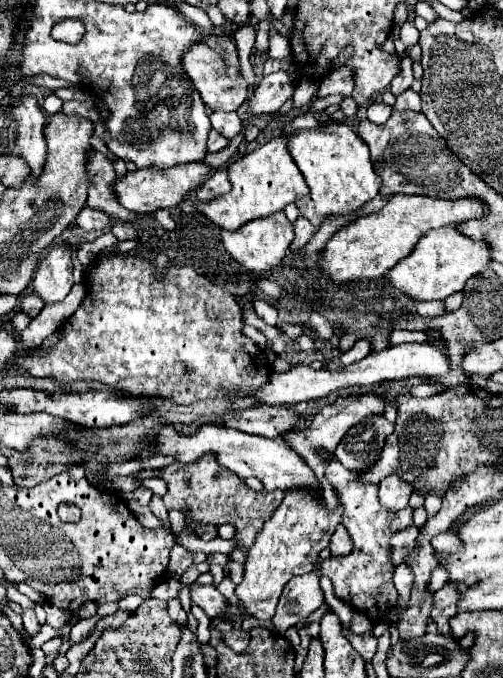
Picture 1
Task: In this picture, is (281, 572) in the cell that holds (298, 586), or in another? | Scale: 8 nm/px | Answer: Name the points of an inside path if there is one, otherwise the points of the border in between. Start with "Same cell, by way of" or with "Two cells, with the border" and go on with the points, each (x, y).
Two cells, with the border (271, 620), (276, 613), (276, 606), (285, 585), (293, 577), (312, 573), (317, 569)

